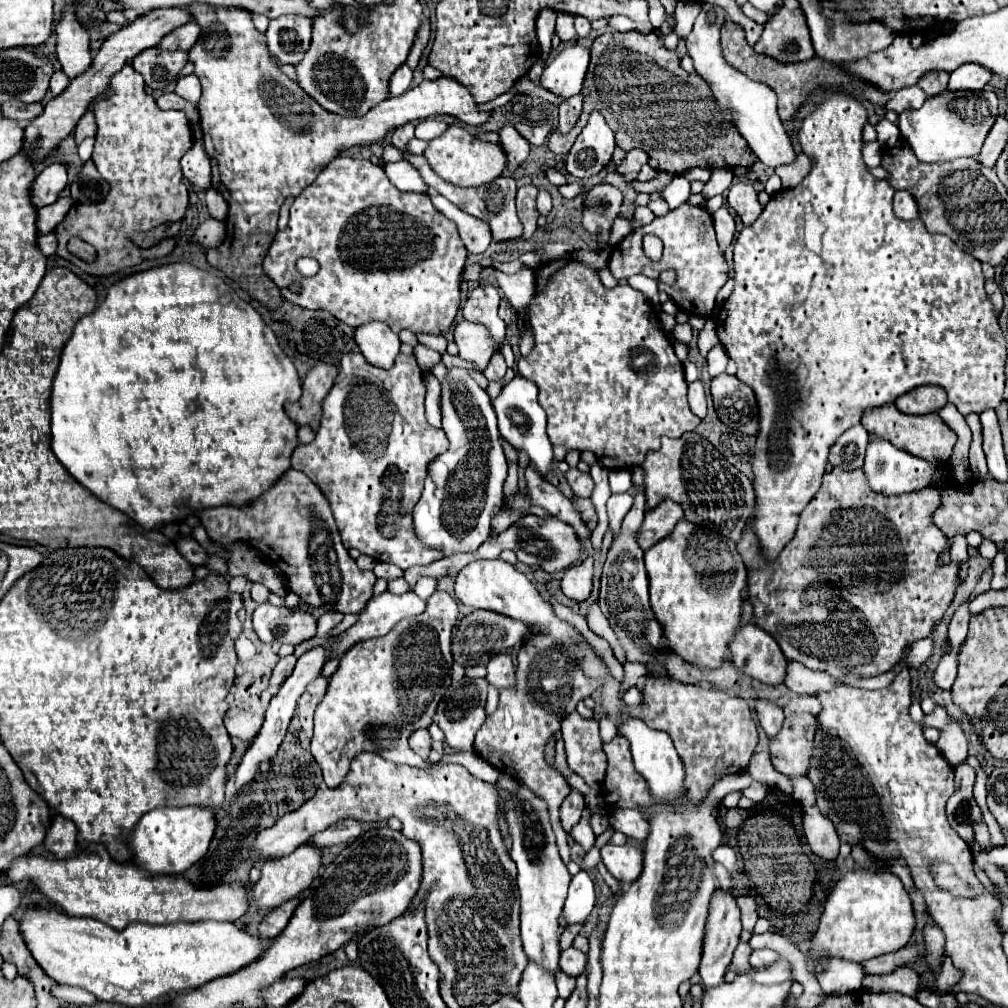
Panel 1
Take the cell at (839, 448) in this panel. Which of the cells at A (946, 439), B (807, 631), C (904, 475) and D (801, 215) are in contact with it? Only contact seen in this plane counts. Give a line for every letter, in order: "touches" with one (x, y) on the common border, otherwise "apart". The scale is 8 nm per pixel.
A: touches (865, 429)
B: touches (847, 469)
C: touches (865, 451)
D: touches (838, 438)

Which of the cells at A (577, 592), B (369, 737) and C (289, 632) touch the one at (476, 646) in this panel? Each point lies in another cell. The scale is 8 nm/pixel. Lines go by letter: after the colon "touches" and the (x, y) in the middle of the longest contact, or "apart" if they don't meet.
A: apart
B: touches (451, 644)
C: apart

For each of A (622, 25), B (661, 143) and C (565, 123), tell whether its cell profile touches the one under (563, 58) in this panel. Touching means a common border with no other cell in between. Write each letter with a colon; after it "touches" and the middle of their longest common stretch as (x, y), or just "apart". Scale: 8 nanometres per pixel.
A: apart
B: touches (586, 72)
C: touches (571, 95)

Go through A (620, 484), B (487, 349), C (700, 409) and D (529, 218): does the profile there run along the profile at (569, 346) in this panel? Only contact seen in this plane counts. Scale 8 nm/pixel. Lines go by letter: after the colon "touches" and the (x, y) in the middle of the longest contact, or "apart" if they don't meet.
A: touches (619, 467)
B: apart
C: touches (690, 406)
D: apart

